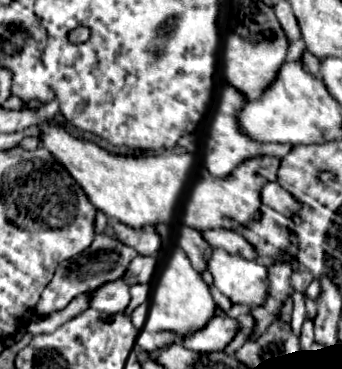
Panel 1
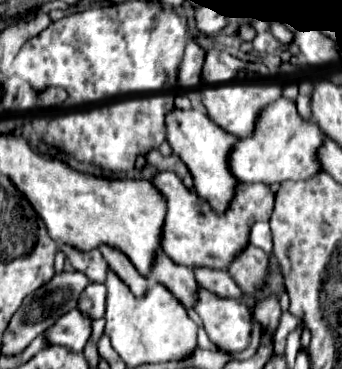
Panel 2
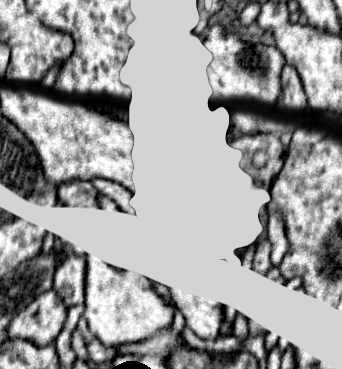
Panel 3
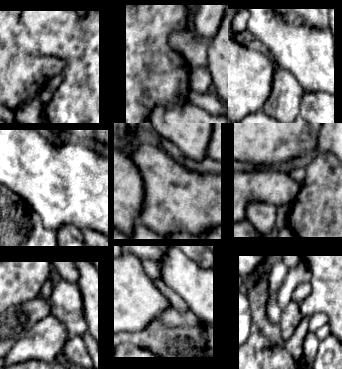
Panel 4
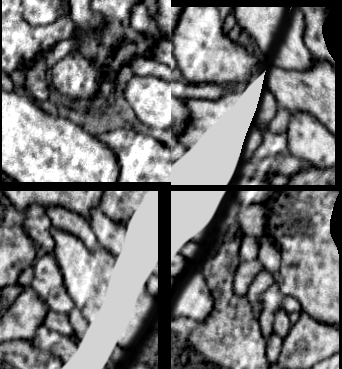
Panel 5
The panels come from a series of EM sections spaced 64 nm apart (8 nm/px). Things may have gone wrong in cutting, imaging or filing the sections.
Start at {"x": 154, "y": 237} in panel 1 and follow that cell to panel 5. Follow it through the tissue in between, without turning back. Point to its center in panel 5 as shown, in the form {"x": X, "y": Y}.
{"x": 39, "y": 225}

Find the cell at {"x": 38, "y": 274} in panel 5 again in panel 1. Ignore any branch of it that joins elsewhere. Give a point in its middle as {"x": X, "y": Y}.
{"x": 142, "y": 268}

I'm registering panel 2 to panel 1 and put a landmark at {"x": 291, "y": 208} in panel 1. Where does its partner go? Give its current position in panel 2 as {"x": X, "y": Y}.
{"x": 284, "y": 253}

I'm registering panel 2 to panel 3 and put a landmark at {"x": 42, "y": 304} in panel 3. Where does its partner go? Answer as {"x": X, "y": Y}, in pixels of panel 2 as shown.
{"x": 62, "y": 322}

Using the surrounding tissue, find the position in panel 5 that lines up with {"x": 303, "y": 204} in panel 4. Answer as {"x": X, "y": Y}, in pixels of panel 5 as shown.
{"x": 275, "y": 209}

